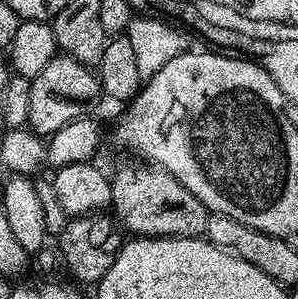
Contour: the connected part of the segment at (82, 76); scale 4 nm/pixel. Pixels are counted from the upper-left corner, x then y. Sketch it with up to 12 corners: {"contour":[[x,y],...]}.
{"contour":[[56,54],[31,80],[27,127],[50,137],[101,99],[98,74]]}

